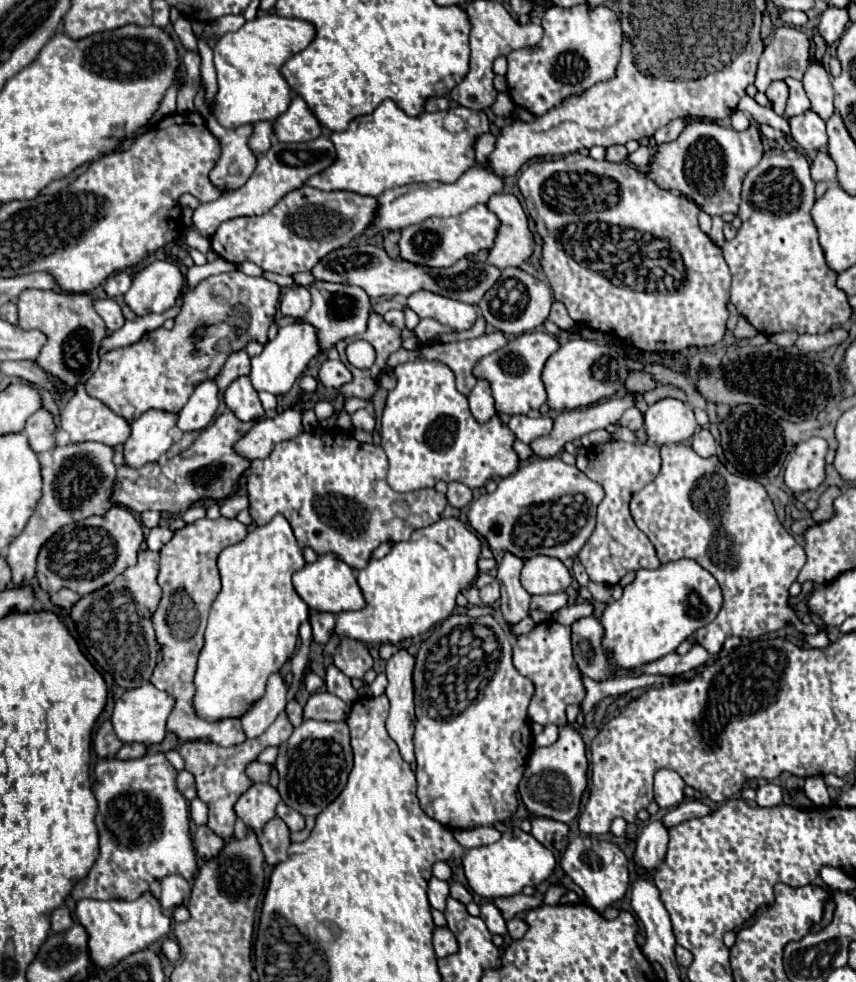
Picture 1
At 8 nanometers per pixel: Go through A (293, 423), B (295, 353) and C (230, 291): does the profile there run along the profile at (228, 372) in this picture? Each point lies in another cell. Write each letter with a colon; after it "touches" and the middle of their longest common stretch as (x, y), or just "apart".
A: apart
B: touches (250, 367)
C: touches (226, 361)

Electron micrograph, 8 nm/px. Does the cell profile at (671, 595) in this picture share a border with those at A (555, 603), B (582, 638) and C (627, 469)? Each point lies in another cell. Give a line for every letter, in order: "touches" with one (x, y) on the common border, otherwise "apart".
A: apart
B: touches (603, 647)
C: touches (649, 568)

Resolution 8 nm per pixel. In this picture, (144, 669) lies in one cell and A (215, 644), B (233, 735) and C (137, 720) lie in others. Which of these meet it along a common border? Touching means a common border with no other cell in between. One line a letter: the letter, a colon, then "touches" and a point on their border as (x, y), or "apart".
A: apart
B: touches (152, 617)
C: touches (138, 685)

